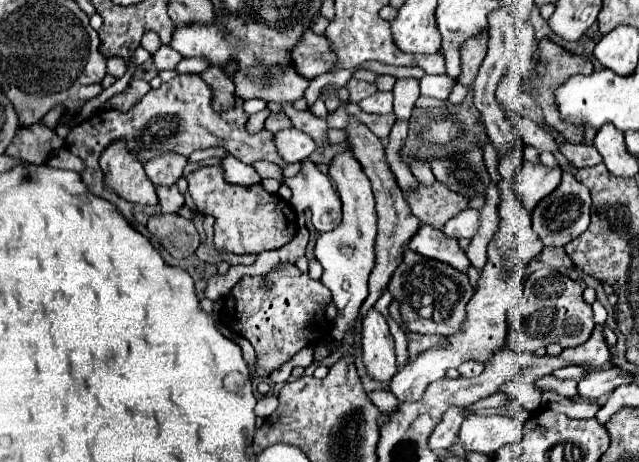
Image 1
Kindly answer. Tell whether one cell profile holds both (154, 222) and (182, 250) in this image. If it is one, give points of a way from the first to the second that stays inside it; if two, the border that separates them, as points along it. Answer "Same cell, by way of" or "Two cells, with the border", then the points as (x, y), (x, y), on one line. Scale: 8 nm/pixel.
Same cell, by way of (174, 230)

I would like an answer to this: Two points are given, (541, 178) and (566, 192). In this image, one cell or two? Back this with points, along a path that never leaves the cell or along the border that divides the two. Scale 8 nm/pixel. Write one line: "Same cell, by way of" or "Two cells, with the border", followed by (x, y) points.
Two cells, with the border (531, 215), (537, 209), (538, 204), (546, 196), (554, 193), (554, 190), (559, 186), (563, 170)

